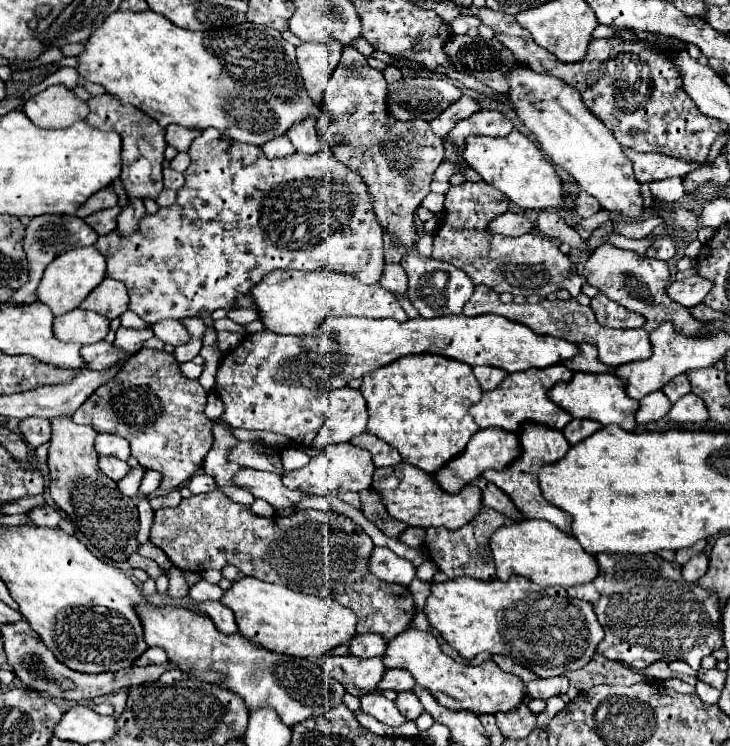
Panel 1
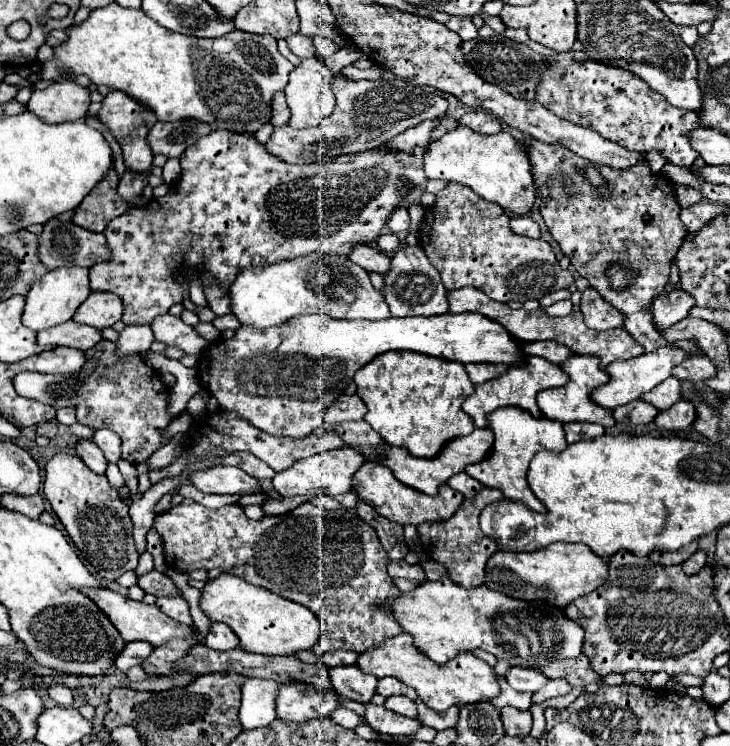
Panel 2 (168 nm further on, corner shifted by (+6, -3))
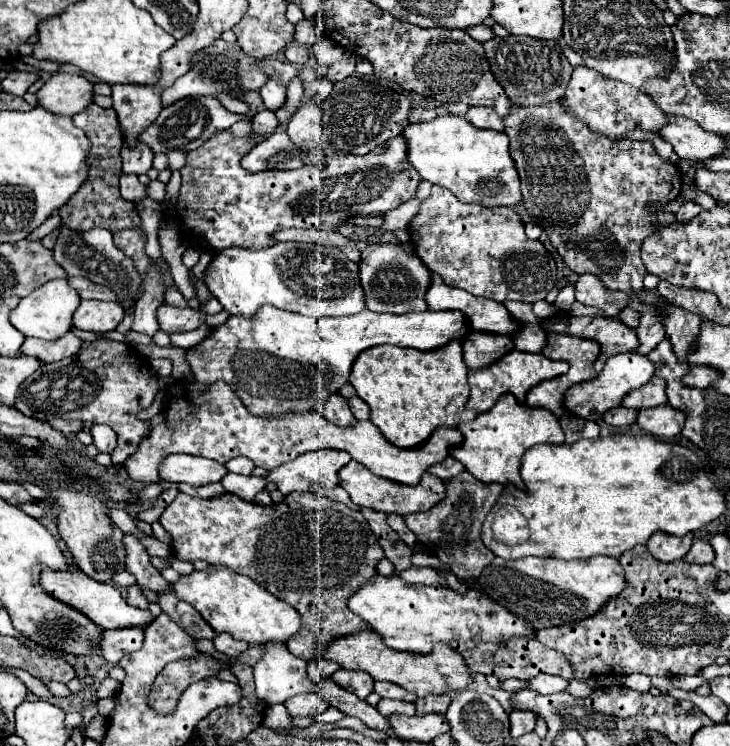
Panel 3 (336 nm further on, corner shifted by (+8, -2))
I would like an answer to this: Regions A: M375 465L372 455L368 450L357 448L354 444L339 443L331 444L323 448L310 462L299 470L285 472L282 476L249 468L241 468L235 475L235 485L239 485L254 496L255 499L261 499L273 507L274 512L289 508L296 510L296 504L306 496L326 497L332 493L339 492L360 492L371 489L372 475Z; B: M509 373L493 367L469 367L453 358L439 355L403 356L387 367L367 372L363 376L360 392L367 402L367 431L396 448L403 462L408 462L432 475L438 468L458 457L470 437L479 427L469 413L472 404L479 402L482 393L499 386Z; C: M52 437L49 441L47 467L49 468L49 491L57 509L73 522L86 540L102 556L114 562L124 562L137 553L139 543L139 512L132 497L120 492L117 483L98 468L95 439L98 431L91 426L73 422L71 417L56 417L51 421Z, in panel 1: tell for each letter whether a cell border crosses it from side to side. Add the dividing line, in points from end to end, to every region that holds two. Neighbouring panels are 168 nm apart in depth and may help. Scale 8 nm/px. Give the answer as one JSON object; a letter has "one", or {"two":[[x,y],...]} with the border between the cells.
{"A":{"two":[[282,476],[281,481],[288,488],[311,494]]},"B":{"two":[[473,367],[473,375],[483,391]]},"C":"one"}

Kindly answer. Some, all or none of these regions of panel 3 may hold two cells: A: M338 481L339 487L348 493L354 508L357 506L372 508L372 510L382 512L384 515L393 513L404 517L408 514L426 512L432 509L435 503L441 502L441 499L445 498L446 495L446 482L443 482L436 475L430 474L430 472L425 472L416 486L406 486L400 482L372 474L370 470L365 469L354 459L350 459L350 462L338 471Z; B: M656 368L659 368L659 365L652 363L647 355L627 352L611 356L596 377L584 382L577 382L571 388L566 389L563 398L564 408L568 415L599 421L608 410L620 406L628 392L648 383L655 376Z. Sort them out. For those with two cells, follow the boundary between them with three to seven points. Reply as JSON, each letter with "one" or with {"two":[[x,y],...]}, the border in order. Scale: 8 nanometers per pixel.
{"A":"one","B":"one"}

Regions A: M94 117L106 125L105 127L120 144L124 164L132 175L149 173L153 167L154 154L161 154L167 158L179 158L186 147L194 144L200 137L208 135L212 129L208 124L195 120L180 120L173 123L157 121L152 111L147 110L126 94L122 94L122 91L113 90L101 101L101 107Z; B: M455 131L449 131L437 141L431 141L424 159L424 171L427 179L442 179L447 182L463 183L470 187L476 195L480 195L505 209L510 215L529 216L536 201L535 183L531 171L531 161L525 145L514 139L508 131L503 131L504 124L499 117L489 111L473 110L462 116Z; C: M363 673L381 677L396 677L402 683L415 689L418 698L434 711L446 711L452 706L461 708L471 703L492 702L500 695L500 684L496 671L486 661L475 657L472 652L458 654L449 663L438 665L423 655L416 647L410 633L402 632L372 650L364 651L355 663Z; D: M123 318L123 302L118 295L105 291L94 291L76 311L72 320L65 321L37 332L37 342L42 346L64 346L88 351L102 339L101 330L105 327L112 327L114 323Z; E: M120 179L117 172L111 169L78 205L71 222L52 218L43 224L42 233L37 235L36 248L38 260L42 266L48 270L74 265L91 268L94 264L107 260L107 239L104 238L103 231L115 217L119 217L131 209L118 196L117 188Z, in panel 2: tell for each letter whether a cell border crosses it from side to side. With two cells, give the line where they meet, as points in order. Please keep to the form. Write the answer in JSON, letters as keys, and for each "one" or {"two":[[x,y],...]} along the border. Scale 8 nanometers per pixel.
{"A":{"two":[[157,122],[153,125],[146,138],[154,153]]},"B":{"two":[[459,125],[467,126],[480,134],[493,134],[502,130]]},"C":"one","D":{"two":[[72,320],[90,324],[100,330]]},"E":{"two":[[71,222],[73,221],[92,232],[102,233]]}}

